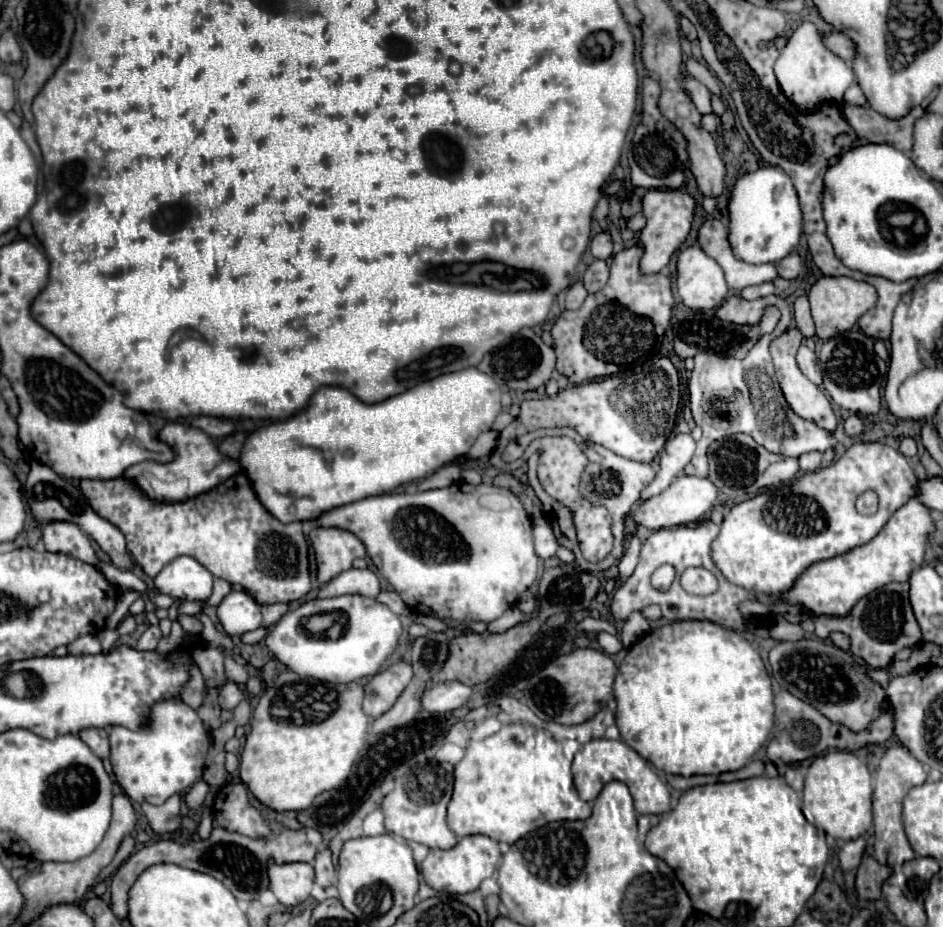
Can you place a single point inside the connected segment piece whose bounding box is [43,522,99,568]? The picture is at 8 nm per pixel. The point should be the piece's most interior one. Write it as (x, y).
(61, 537)

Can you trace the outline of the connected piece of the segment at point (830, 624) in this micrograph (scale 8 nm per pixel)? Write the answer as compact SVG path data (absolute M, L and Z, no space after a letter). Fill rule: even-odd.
M887 584L869 596L861 598L847 618L815 618L815 636L827 640L831 632L843 632L851 640L851 652L863 658L873 668L887 668L897 652L903 648L915 648L921 640L921 628L909 604L909 584Z

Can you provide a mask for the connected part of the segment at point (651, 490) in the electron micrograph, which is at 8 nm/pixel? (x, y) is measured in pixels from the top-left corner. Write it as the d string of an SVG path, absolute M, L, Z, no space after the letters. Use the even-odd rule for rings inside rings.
M691 434L671 436L659 454L659 472L655 474L653 482L641 492L640 498L645 500L663 492L671 484L671 480L683 472L693 452L695 452L695 440L691 438Z

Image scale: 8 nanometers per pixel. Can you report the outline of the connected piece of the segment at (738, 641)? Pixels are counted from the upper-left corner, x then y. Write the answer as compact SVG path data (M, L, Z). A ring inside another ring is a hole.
M685 620L685 622L671 622L665 624L645 638L641 638L637 644L629 648L629 654L621 662L615 678L615 700L617 700L617 712L615 720L621 730L621 740L635 748L645 760L649 760L655 768L667 772L667 774L679 774L679 776L693 776L693 774L723 774L731 770L743 768L749 758L767 744L771 728L773 728L773 716L775 716L775 704L773 704L773 688L771 678L767 674L767 668L759 656L759 652L751 646L751 642L745 638L745 634L735 632L731 628L723 628L715 622L701 622L701 620Z

